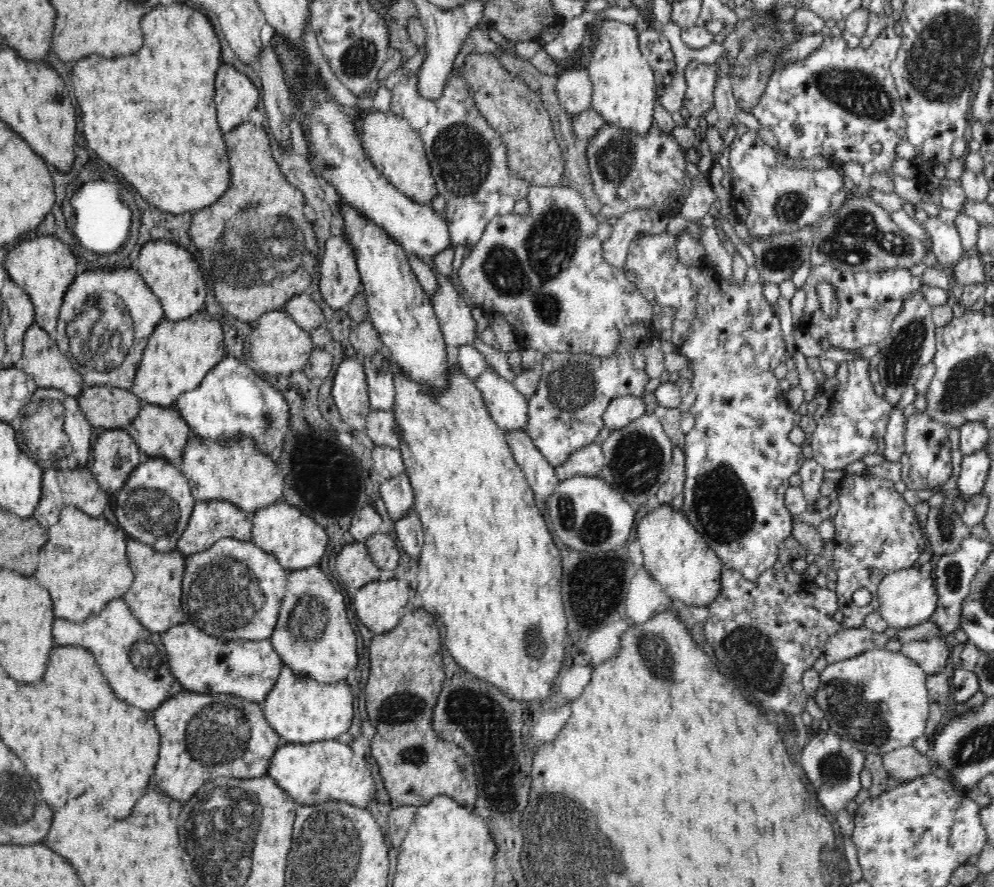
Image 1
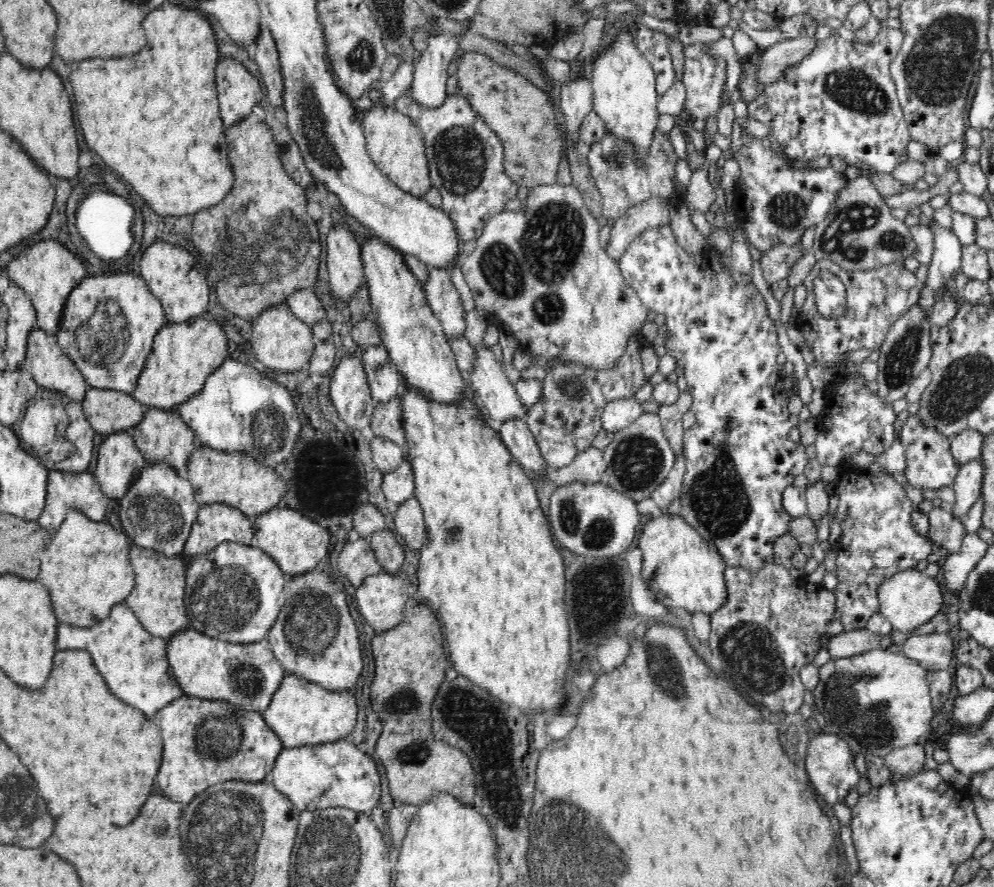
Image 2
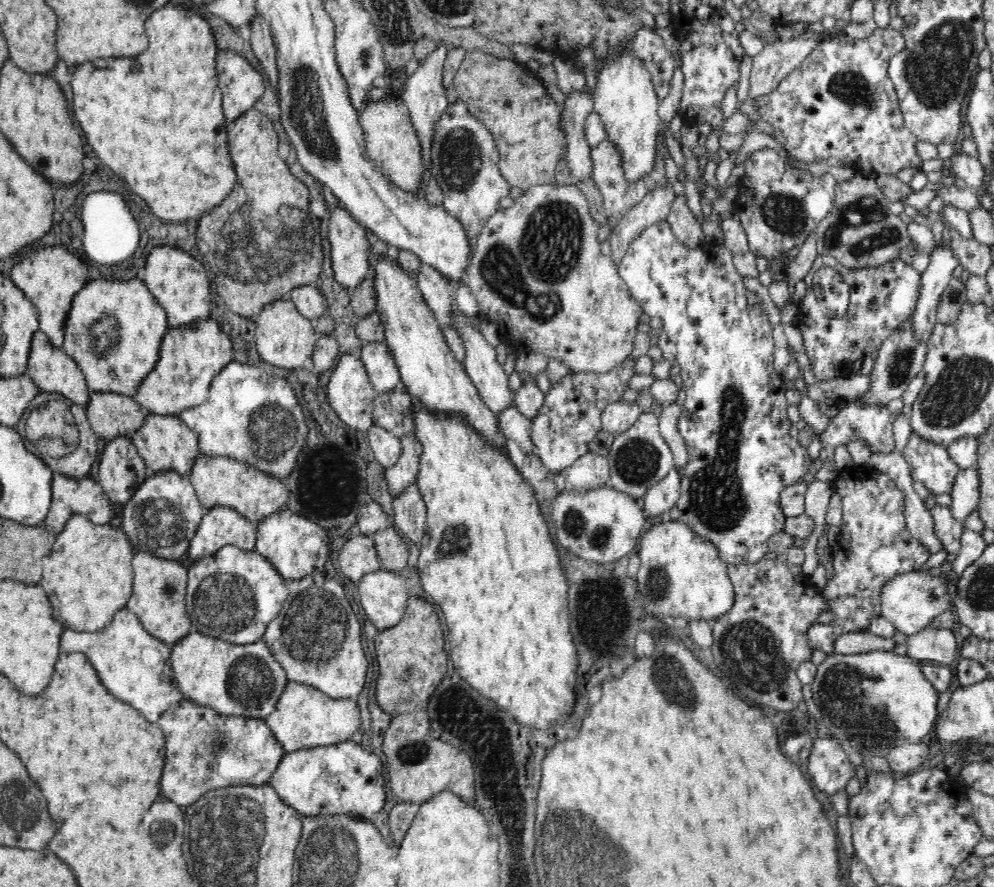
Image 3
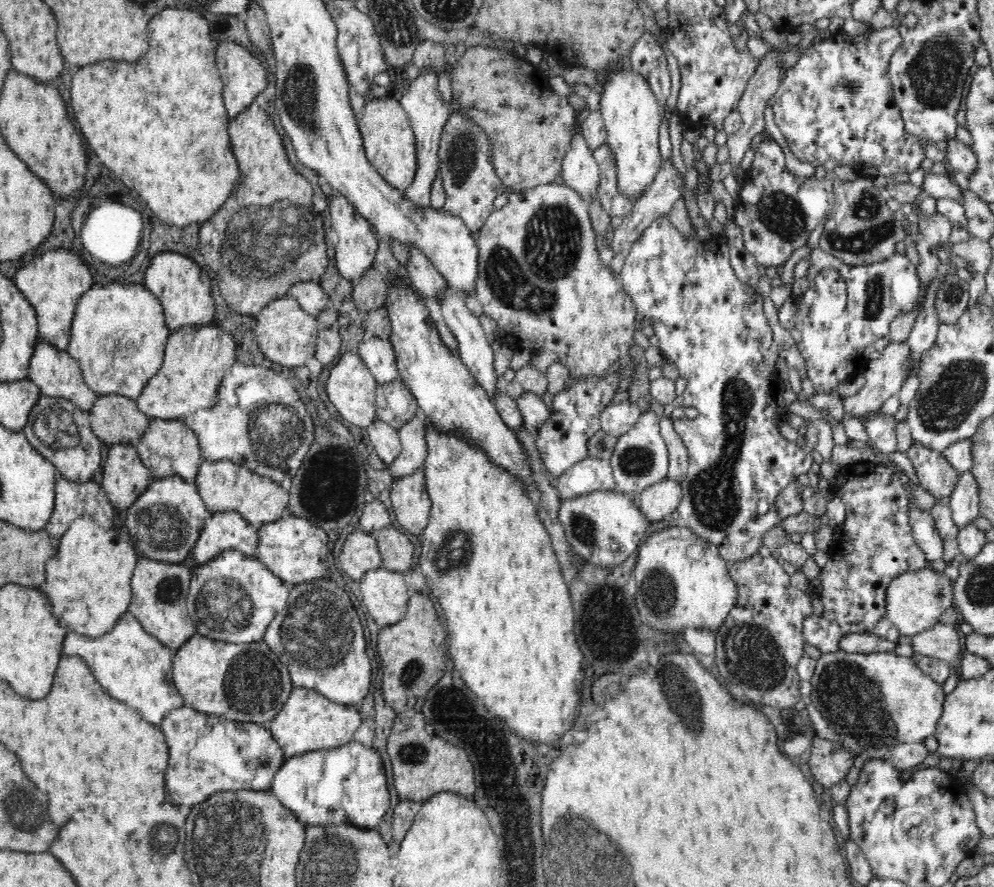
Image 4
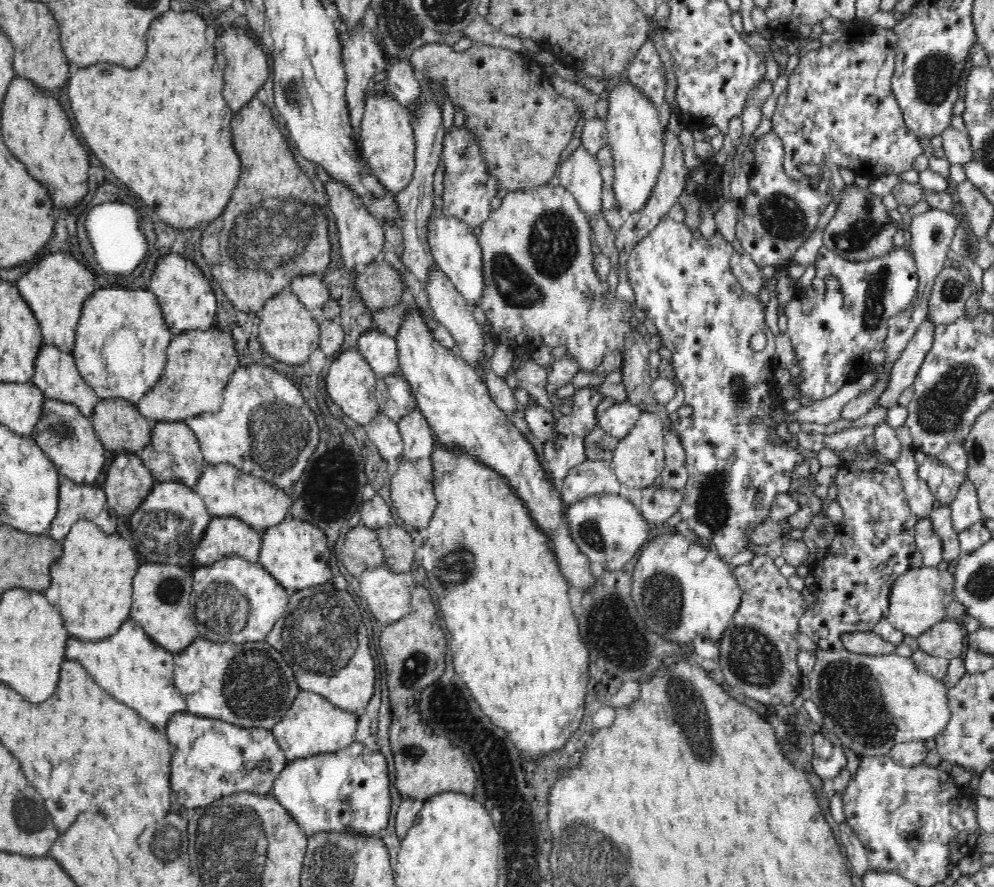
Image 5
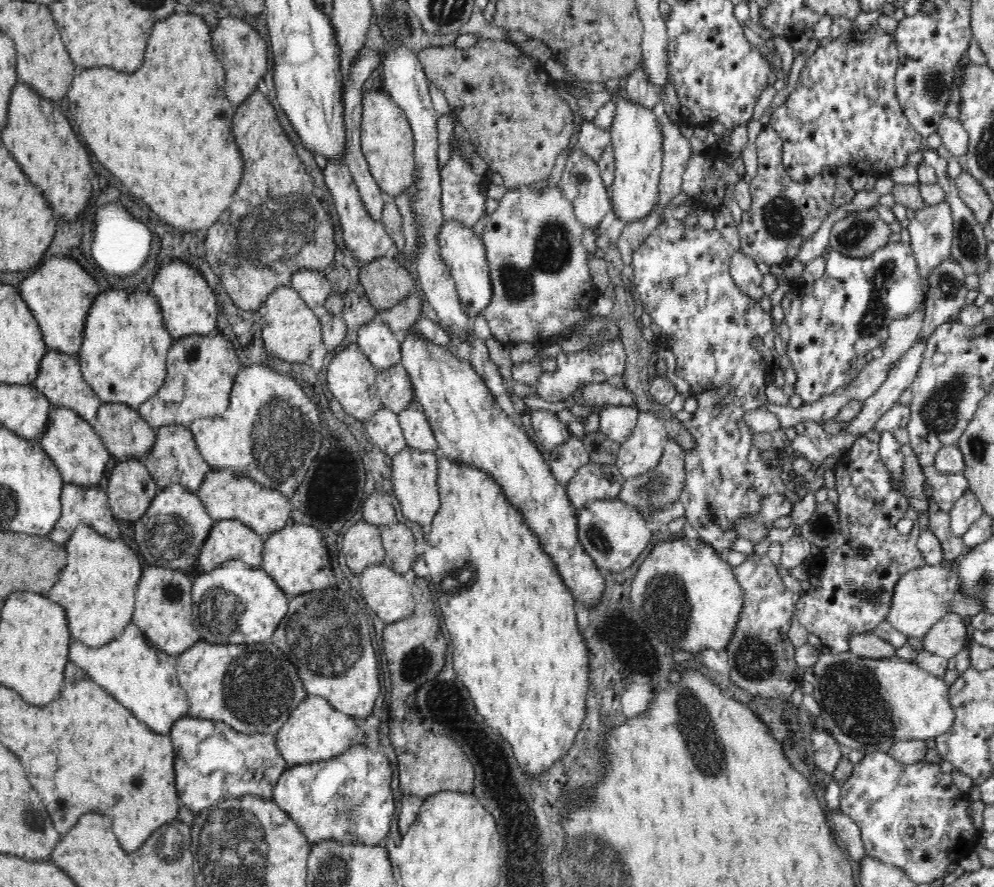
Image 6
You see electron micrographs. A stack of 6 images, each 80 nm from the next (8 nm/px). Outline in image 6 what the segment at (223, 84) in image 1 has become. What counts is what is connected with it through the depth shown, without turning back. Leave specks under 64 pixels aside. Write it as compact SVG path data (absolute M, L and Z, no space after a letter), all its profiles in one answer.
M237 17L224 18L217 25L218 28L212 34L211 41L217 60L224 67L226 98L238 106L257 90L258 82L266 76L266 72L268 72L268 48L264 44L264 40L260 38L260 32L256 32L256 28L252 28L252 24L248 24L248 20L244 22Z

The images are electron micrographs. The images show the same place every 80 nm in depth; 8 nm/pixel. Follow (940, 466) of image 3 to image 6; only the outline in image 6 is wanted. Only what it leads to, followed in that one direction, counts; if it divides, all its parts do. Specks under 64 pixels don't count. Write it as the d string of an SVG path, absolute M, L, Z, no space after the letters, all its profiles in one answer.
M933 464L925 466L922 471L928 486L931 488L933 500L938 503L939 509L944 512L949 512L955 502L965 493L966 488L969 488L963 472L942 474Z

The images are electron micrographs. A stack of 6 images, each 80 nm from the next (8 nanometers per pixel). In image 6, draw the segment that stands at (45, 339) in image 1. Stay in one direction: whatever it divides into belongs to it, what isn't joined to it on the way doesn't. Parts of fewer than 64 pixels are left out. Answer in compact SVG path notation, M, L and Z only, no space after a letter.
M47 348L46 354L41 360L40 370L38 370L32 385L44 394L51 404L70 408L86 422L94 424L98 408L102 402L94 389L84 380L76 356Z

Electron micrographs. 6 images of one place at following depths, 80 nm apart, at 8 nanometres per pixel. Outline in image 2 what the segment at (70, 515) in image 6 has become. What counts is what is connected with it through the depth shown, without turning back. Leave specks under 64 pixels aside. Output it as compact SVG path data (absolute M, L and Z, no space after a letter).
M50 470L46 482L45 506L42 508L43 514L37 519L40 526L49 531L57 529L65 521L69 509L76 509L94 522L106 520L110 498L103 493L95 476L87 470L82 470L78 474L66 470Z

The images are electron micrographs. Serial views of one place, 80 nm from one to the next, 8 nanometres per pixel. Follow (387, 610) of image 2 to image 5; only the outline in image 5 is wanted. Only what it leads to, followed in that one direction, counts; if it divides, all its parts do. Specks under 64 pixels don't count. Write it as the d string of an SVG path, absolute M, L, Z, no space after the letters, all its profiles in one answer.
M380 565L365 570L358 579L361 596L380 624L389 625L410 614L411 583L407 575Z

